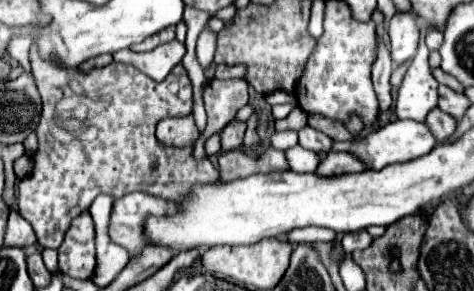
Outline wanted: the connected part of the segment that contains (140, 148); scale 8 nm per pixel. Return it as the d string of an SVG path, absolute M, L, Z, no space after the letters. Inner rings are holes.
M36 47L30 49L30 61L32 61L32 73L34 73L34 79L36 79L36 87L40 91L40 97L42 97L42 115L40 115L40 121L36 125L36 135L38 135L38 149L34 153L34 169L28 177L24 177L18 185L18 211L24 219L30 221L30 225L34 227L36 231L36 237L38 237L38 245L40 247L50 247L50 249L58 249L62 239L64 239L64 233L70 225L70 221L80 215L82 211L86 211L90 207L90 203L100 195L110 195L114 199L122 197L122 195L128 195L132 191L142 191L142 193L148 193L148 195L154 195L154 197L162 197L162 199L168 199L168 201L176 201L176 199L182 199L188 189L194 185L194 183L216 183L218 181L218 171L214 169L214 165L210 163L208 157L204 159L196 159L194 157L194 145L188 145L188 147L166 147L162 145L158 139L156 139L156 123L162 121L162 119L168 119L168 117L184 117L192 111L192 83L188 79L188 73L184 69L182 63L178 63L170 75L164 79L164 81L154 81L150 79L148 75L144 75L142 71L138 71L136 67L132 65L124 65L124 63L110 63L102 69L92 69L88 75L82 75L78 69L58 69L56 65L52 63L44 63L40 57L38 57L38 51Z

